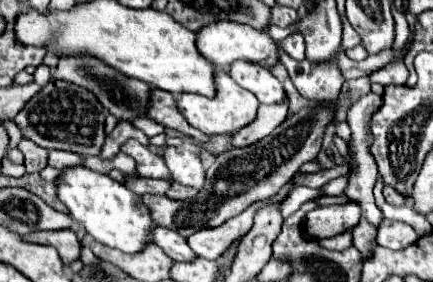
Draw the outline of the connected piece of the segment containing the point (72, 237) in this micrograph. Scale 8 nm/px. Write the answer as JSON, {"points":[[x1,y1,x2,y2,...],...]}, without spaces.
{"points":[[50,230,50,232,34,232,24,236,24,240,28,242,36,242,36,244,48,244,54,246,62,258,64,264,70,264,74,260,80,258,80,242,76,238,76,234,72,230]]}

